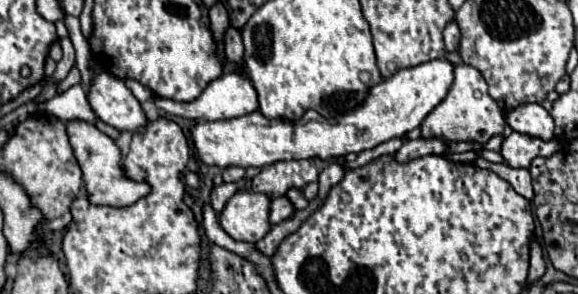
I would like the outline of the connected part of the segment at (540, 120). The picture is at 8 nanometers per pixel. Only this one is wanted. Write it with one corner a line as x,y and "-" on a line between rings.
529,103
517,107
513,113
507,113
507,123
517,133
525,133
543,141
553,139
553,117
537,103

